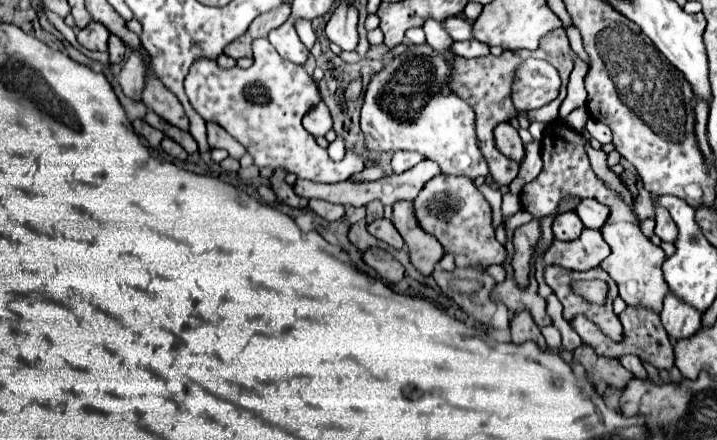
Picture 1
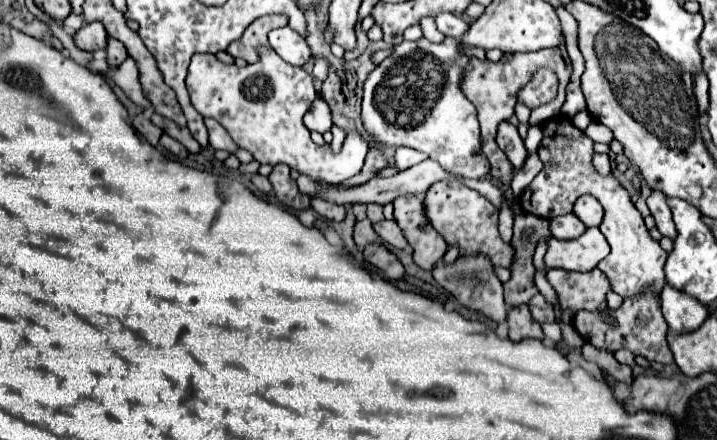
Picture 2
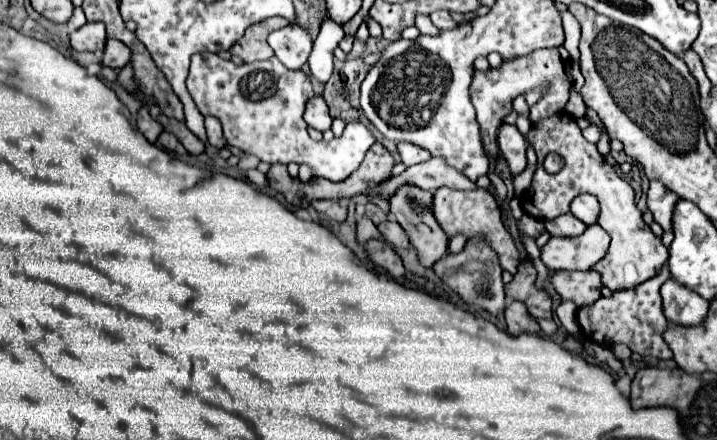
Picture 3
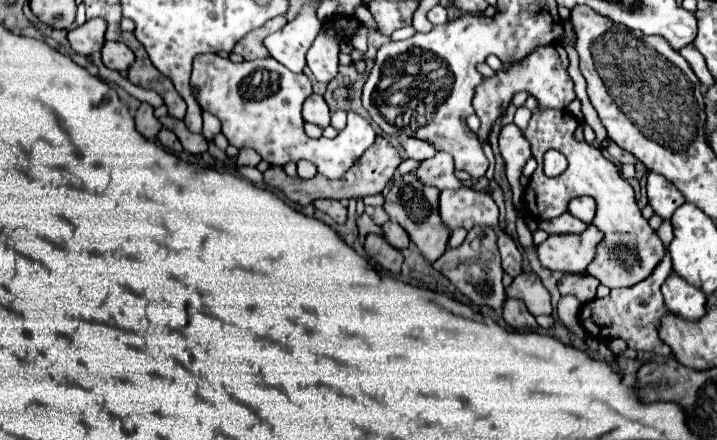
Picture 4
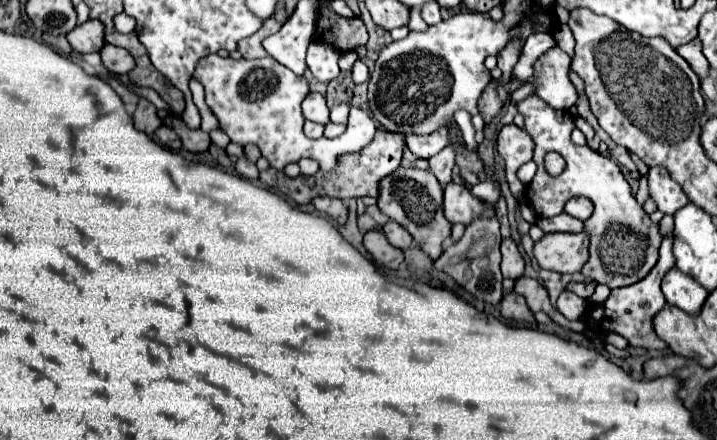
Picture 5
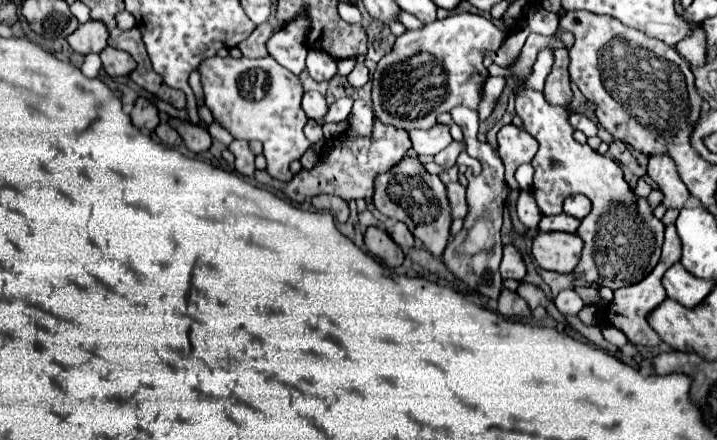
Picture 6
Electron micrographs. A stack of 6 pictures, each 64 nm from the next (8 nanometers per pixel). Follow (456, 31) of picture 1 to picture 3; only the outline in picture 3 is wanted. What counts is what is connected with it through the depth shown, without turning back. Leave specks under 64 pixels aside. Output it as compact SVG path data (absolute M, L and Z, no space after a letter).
M438 10L430 18L432 18L432 22L434 22L434 26L438 30L454 30L454 28L458 28L458 22L452 20L452 16L446 10Z

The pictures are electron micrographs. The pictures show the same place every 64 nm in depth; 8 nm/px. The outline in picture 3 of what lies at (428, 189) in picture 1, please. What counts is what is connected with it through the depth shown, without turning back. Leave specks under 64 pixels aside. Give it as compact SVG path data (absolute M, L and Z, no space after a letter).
M438 188L434 190L432 196L432 212L436 222L440 224L440 228L444 228L448 238L454 238L456 234L464 234L468 240L472 236L484 236L486 244L490 244L490 248L498 254L500 266L504 270L508 270L510 274L516 272L518 264L520 264L520 252L514 246L512 236L506 232L504 224L502 224L502 212L498 206L498 220L496 220L496 200L490 192L478 188L478 190L452 190L452 188Z

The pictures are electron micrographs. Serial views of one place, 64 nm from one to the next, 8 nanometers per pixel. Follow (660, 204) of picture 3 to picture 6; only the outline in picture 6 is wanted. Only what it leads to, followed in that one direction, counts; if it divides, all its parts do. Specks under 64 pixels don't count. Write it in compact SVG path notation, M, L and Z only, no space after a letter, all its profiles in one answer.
M654 156L648 164L648 176L656 182L658 190L662 192L662 206L666 210L670 208L684 208L686 200L690 198L690 192L684 188L684 182L676 176L676 166L668 156Z

